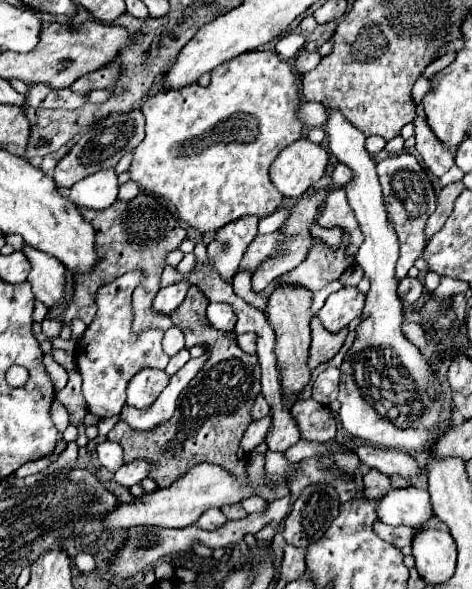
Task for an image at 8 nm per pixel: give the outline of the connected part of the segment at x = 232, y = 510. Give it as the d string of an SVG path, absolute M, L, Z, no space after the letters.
M229 504L229 506L223 506L221 512L229 518L229 520L239 520L239 518L245 518L247 512L241 508L241 504Z

